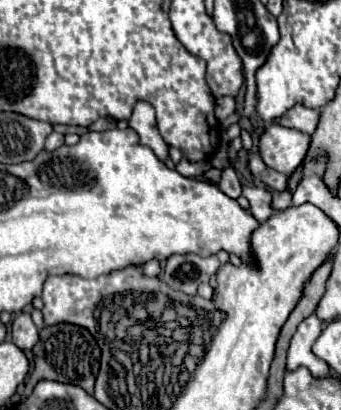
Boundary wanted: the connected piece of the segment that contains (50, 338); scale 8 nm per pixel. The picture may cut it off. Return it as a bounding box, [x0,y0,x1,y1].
[27,322,101,394]

